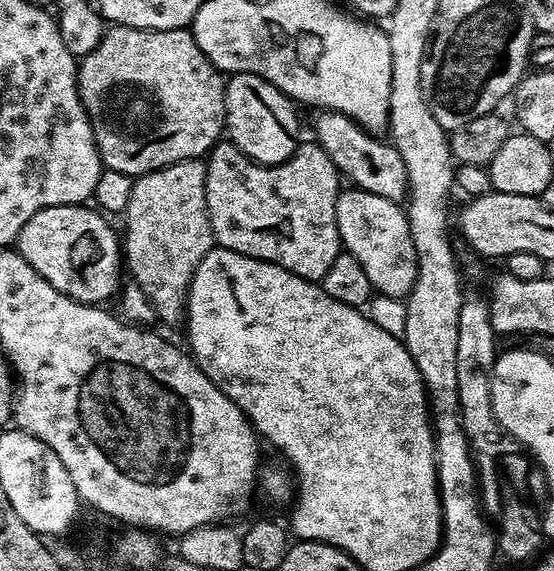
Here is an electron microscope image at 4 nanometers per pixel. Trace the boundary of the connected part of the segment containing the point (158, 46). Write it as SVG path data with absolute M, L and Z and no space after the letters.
M112 26L104 30L97 49L82 56L78 68L79 96L91 119L95 144L108 172L138 177L186 159L197 159L206 156L224 134L225 75L201 53L190 30L146 31Z

